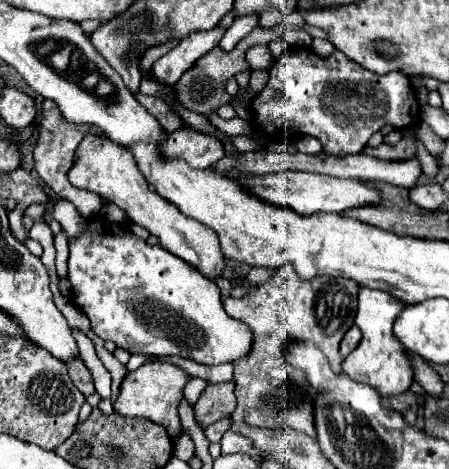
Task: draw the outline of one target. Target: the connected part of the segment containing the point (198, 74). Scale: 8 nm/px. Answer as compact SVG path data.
M256 27L248 37L244 37L244 39L234 47L232 53L224 53L224 51L220 51L218 47L212 49L212 51L206 53L202 59L198 59L196 65L194 65L192 69L188 69L188 71L182 75L182 79L174 85L174 91L176 91L178 101L180 101L186 109L196 111L196 113L202 113L202 115L208 115L210 111L216 111L220 105L228 103L228 93L224 91L224 83L226 83L230 77L234 77L234 75L238 75L238 73L250 69L250 65L246 63L246 57L244 57L246 51L248 51L252 45L270 43L270 41L274 41L274 39L280 39L280 27L274 29L274 31L270 31L270 33L266 33L264 29Z

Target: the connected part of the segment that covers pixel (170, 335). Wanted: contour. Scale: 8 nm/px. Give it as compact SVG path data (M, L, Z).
M100 215L88 219L86 229L70 241L68 281L72 285L74 305L88 315L92 331L106 341L114 341L116 347L122 347L132 355L144 355L150 359L178 355L200 365L218 365L244 357L252 347L250 329L228 317L220 301L220 289L214 281L206 279L166 249L150 247L126 225L110 223Z

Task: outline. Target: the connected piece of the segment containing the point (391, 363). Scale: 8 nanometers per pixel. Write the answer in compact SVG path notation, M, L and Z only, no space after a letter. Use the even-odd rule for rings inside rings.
M360 289L358 295L358 311L354 317L354 323L362 331L360 345L344 359L342 369L348 377L352 377L356 383L372 385L376 393L382 397L396 397L400 393L406 393L412 385L412 365L410 359L404 353L404 345L392 335L392 325L396 315L406 305L398 303L390 293L374 291L374 289Z

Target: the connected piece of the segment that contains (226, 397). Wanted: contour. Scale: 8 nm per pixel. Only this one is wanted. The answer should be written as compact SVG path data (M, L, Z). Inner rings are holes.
M234 381L208 385L208 387L202 391L198 403L194 405L196 421L200 421L204 427L212 425L214 421L222 419L224 415L232 415L234 409L236 409Z

